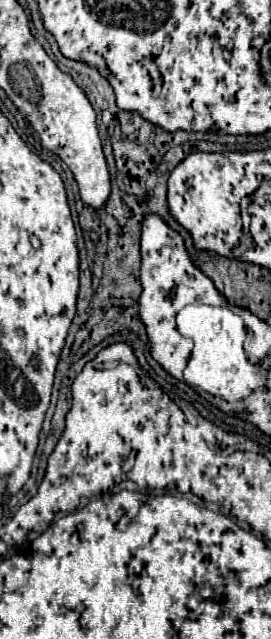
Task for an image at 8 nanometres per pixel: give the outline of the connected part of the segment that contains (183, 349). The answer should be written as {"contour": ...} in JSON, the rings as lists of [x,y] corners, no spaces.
{"contour":[[[149,214],[143,220],[141,234],[141,300],[139,300],[139,320],[145,324],[151,356],[161,364],[165,372],[173,378],[183,380],[183,368],[189,362],[193,340],[183,336],[177,330],[175,316],[187,304],[211,304],[211,306],[227,306],[227,300],[217,292],[213,282],[193,266],[183,238],[171,230],[157,214]]]}

